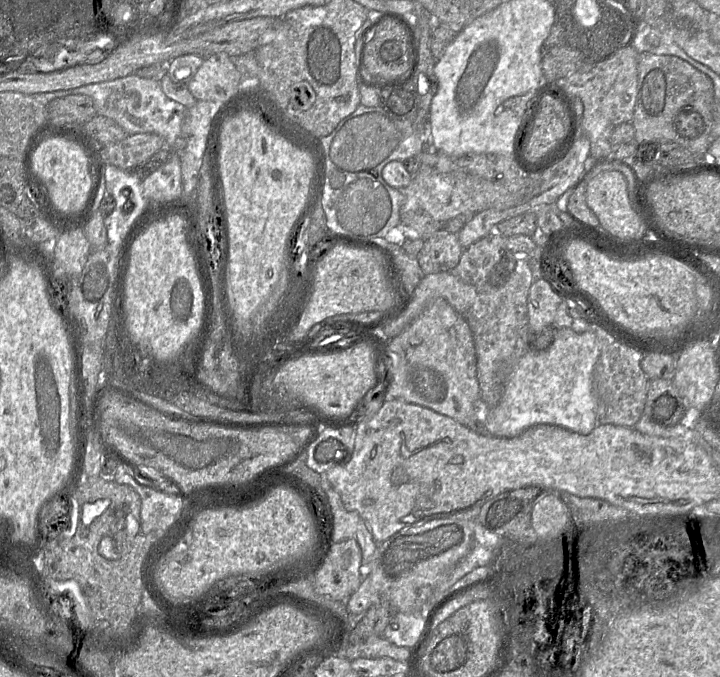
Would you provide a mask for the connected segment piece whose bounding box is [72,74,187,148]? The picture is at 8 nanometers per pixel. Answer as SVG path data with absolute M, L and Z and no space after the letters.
M130 74L110 81L84 85L72 91L74 95L89 96L97 114L114 120L128 135L154 133L161 136L170 148L173 148L174 142L181 135L187 108L168 98L161 89L160 81Z

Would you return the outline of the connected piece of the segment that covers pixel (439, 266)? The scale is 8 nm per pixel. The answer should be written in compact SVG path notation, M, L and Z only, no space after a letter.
M438 231L424 240L417 260L425 275L445 272L456 267L463 250L457 233Z

